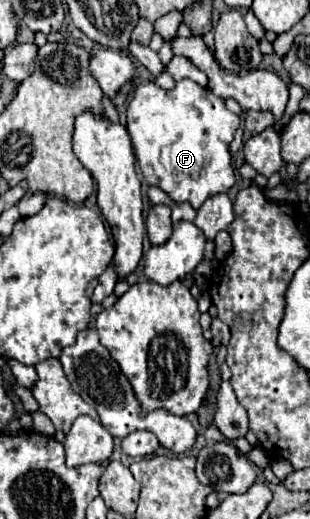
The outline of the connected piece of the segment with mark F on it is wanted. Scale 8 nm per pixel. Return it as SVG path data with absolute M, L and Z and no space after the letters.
M192 80L176 82L174 90L158 88L154 82L138 86L128 104L128 134L138 156L144 180L162 188L174 202L190 202L200 208L210 196L234 186L230 142L240 118L224 106L206 86Z

